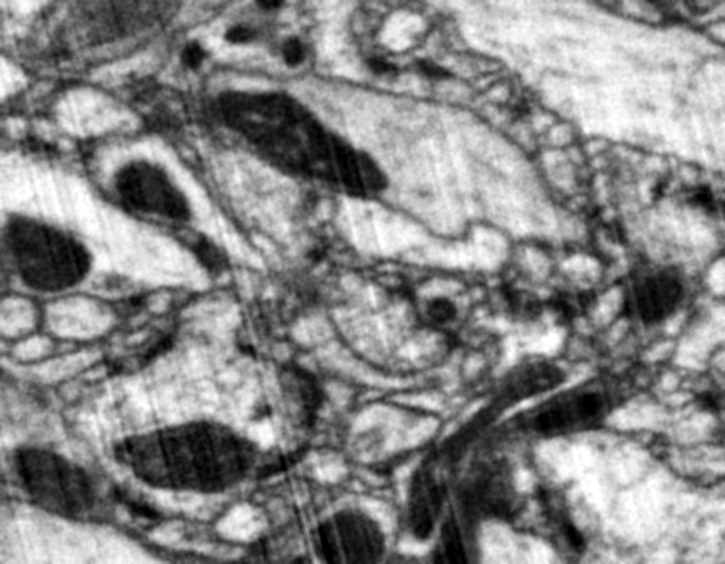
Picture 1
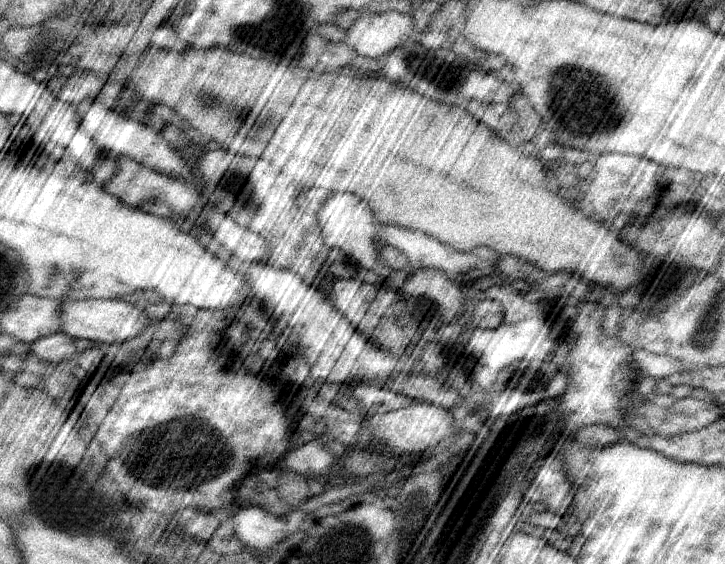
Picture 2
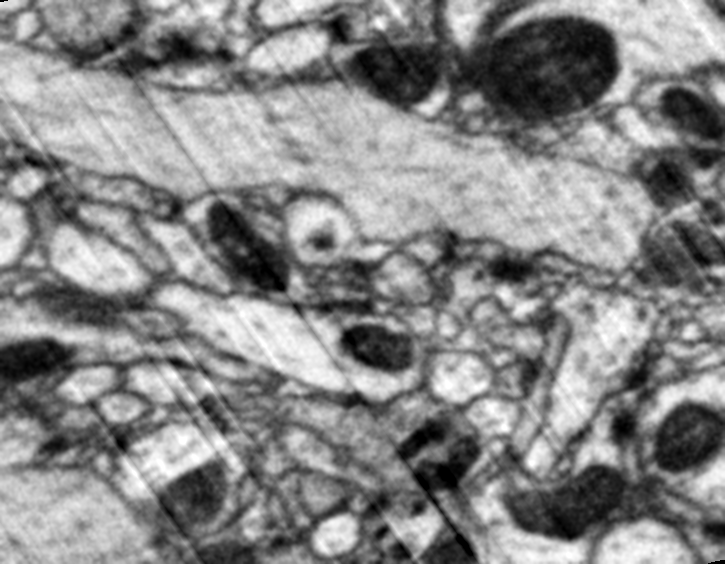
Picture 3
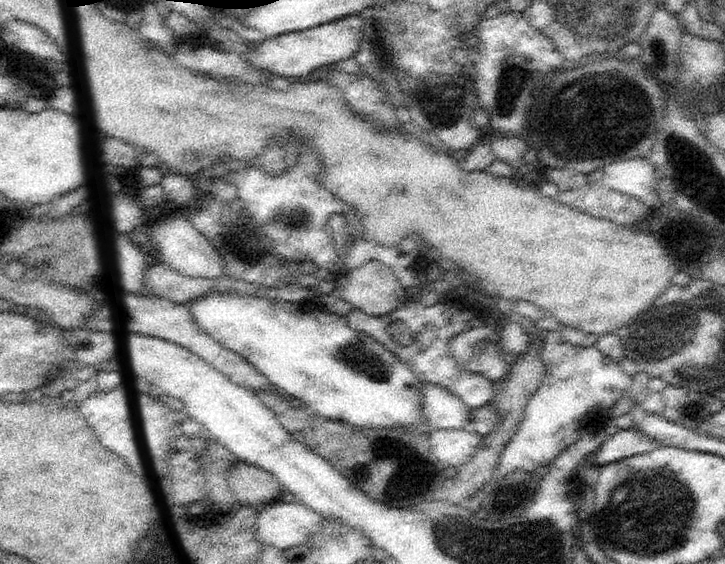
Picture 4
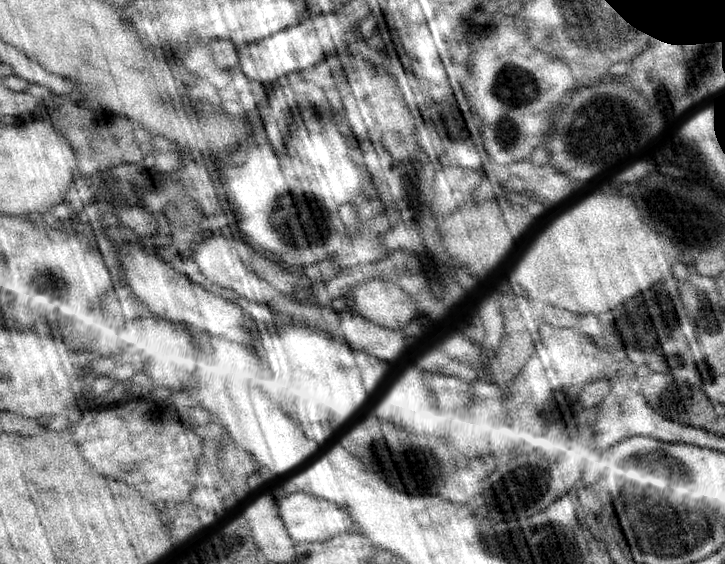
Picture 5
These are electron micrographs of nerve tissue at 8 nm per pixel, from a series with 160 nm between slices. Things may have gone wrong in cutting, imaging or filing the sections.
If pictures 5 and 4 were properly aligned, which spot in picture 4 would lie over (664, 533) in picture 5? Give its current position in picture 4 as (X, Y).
(649, 540)

